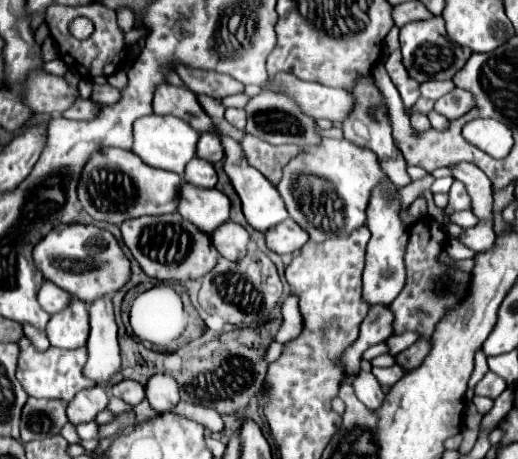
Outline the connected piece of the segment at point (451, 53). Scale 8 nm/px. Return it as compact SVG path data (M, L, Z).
M432 16L428 20L410 22L400 28L400 44L402 44L402 58L408 74L418 80L450 80L470 58L470 50L464 46L442 46L442 16Z

